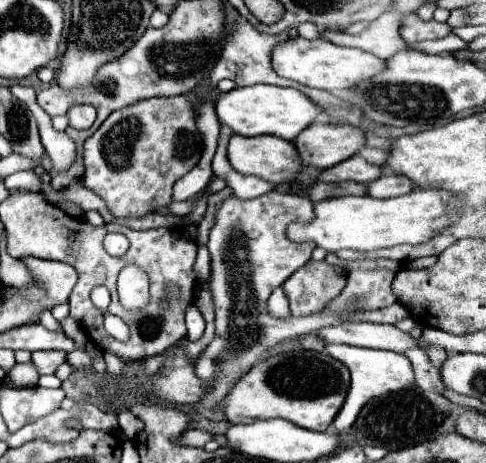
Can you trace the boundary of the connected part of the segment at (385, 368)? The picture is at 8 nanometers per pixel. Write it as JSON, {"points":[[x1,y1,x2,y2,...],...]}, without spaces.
{"points":[[333,344,333,358,341,360,351,372,351,386,349,386,347,400,345,400,341,412,337,414,335,422,333,422,333,426,339,434,347,432,353,426,361,408,369,400,373,400,377,396,383,396,383,394,389,394,389,392,405,390,405,388,415,384,413,366,409,364,409,358,405,354,397,354,397,352,389,352,389,350,371,350,371,348,359,348,359,346]]}

